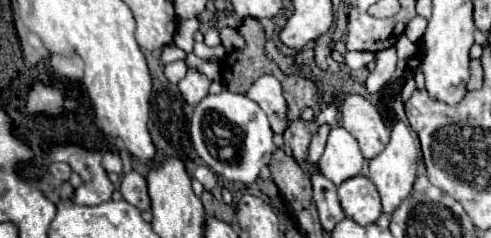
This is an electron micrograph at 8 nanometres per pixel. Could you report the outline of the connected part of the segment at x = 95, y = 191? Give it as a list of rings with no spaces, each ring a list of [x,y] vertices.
[[[75,145],[55,147],[49,151],[51,161],[65,161],[73,171],[81,175],[81,185],[75,189],[73,201],[79,205],[99,205],[113,197],[113,183],[101,167],[99,151],[85,151]]]

